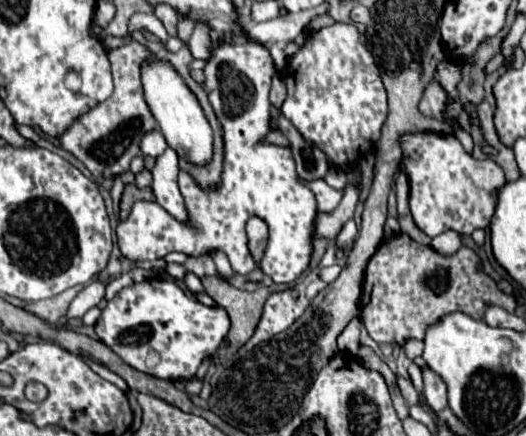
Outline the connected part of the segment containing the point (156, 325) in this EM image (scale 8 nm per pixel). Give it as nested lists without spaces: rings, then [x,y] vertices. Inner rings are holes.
[[[159,279],[133,283],[131,287],[121,289],[107,303],[107,307],[101,311],[101,317],[95,323],[97,337],[109,349],[113,349],[125,363],[129,363],[137,371],[149,373],[149,375],[159,377],[159,379],[169,379],[169,381],[193,379],[197,369],[199,369],[199,365],[201,365],[201,361],[215,355],[215,351],[223,343],[227,331],[229,331],[229,315],[227,315],[227,311],[221,305],[207,307],[207,305],[199,303],[195,297],[185,295],[183,289],[179,285],[175,285],[173,281],[159,281]],[[149,351],[157,351],[159,357],[161,357],[159,365],[155,365],[151,369],[147,369],[147,363],[145,363]]]

